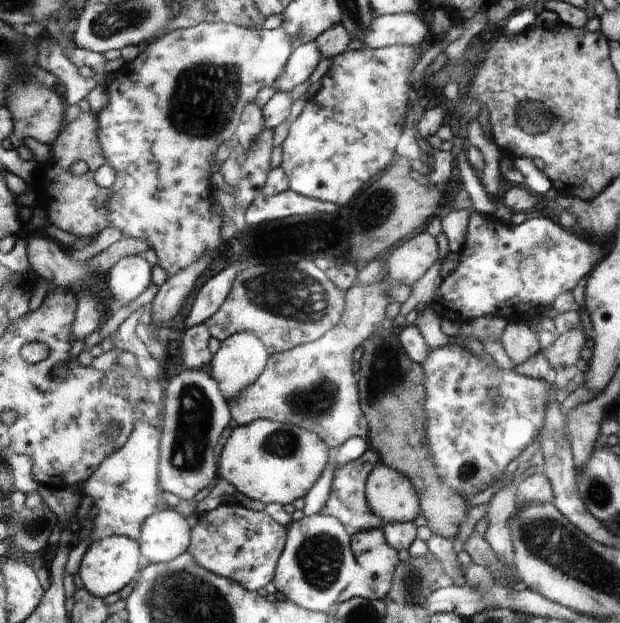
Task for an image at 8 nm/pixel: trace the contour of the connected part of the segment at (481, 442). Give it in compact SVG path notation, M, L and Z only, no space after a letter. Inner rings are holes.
M440 347L430 350L422 363L425 371L425 405L427 446L441 480L466 497L476 495L504 477L506 466L538 439L546 421L547 405L555 399L553 383L522 376L488 365L466 347Z

